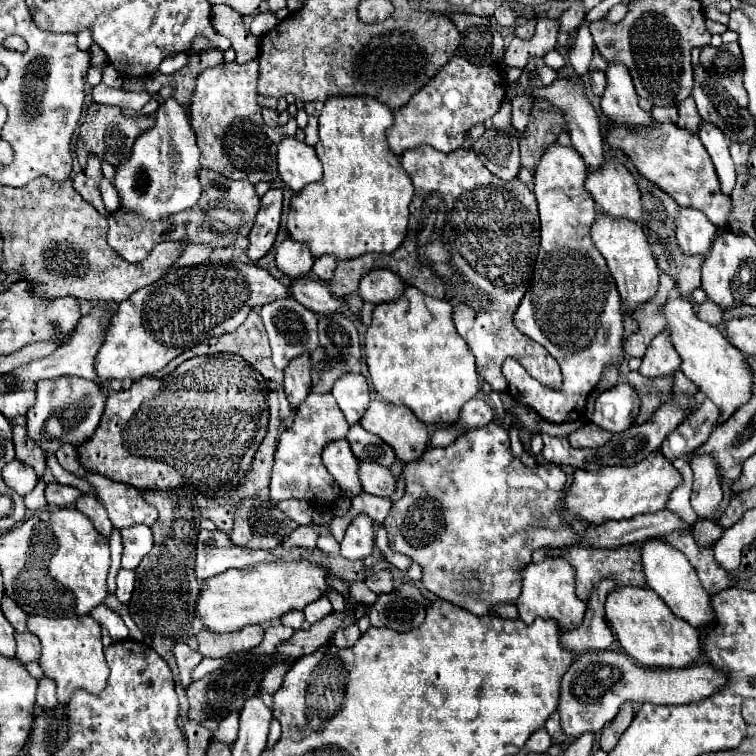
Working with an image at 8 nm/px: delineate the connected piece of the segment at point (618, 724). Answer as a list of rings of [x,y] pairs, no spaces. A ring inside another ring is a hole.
[[[628,702],[628,704],[624,704],[624,706],[620,708],[618,716],[616,716],[616,718],[602,730],[602,734],[600,734],[600,748],[602,748],[604,752],[610,752],[610,750],[616,746],[618,738],[620,738],[620,736],[624,734],[624,730],[630,726],[632,718],[634,718],[634,710],[632,710],[632,704]]]

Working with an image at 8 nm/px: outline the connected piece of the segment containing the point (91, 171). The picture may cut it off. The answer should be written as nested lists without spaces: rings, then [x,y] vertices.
[[[90,156],[88,158],[88,164],[84,168],[84,174],[76,174],[74,176],[74,188],[76,192],[86,200],[90,202],[100,214],[108,214],[106,208],[104,208],[104,202],[102,202],[102,196],[100,196],[100,180],[102,180],[102,170],[100,170],[100,160]]]

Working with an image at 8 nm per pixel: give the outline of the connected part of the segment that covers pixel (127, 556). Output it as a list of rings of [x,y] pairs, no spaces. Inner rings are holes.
[[[144,524],[135,525],[130,528],[122,528],[122,546],[124,546],[124,554],[122,554],[122,568],[128,570],[136,570],[136,566],[142,562],[142,558],[146,556],[152,546],[154,539],[152,530]]]

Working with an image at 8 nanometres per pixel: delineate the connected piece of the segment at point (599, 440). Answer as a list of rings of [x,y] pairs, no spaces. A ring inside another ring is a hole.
[[[586,422],[578,430],[574,430],[568,438],[570,438],[570,446],[574,448],[598,448],[604,446],[612,438],[612,434],[604,428],[598,428],[596,424]]]

